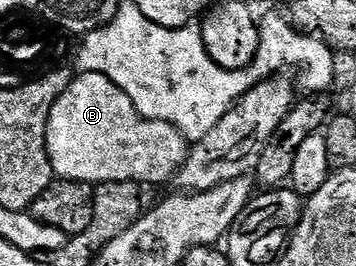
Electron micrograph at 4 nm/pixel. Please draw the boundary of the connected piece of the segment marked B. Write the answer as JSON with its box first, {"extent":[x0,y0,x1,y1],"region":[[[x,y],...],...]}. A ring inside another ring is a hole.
{"extent":[46,74,188,182],"region":[[[83,74],[71,77],[68,88],[52,104],[46,129],[46,151],[55,175],[68,182],[166,182],[175,177],[186,163],[188,140],[172,124],[164,120],[141,118],[128,96],[108,76]]]}

